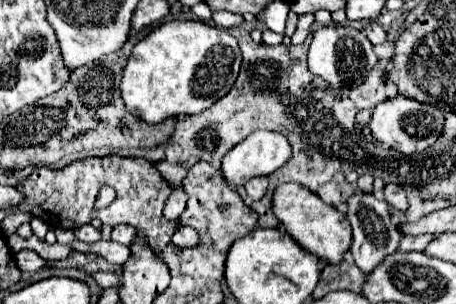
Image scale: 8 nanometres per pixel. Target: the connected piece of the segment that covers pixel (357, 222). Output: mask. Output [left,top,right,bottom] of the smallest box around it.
[347,193,399,275]

